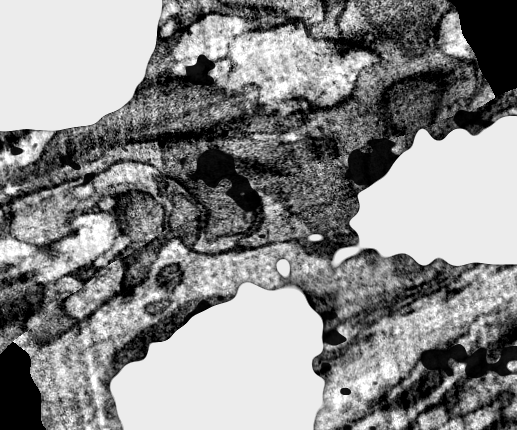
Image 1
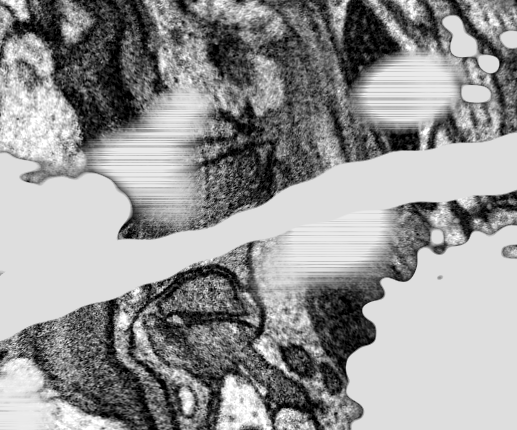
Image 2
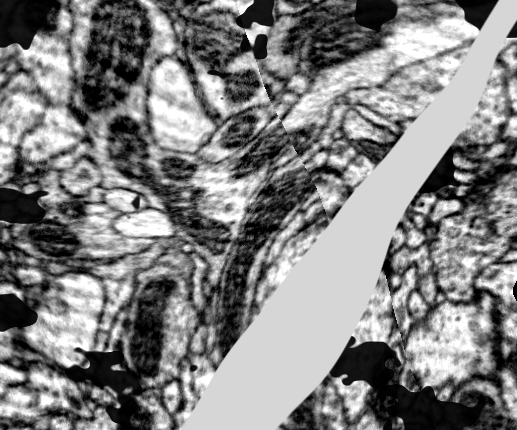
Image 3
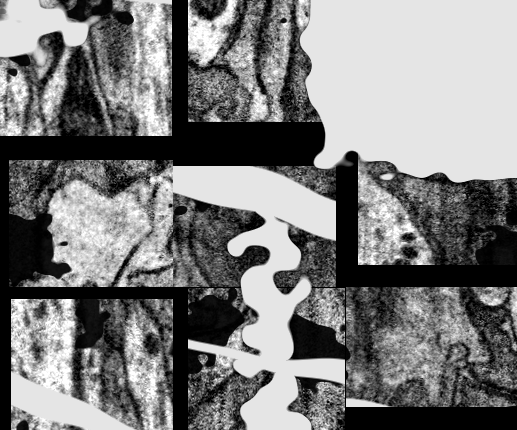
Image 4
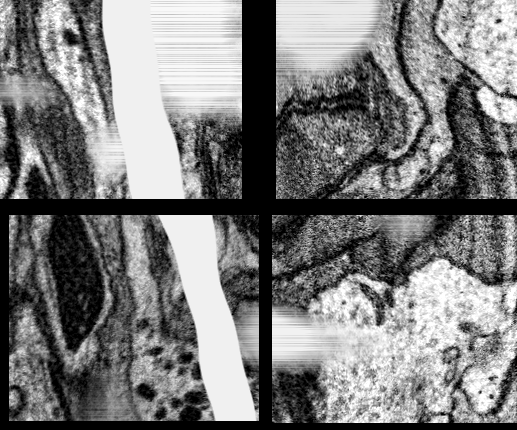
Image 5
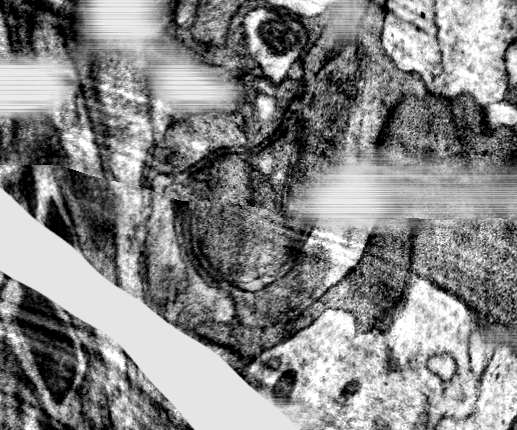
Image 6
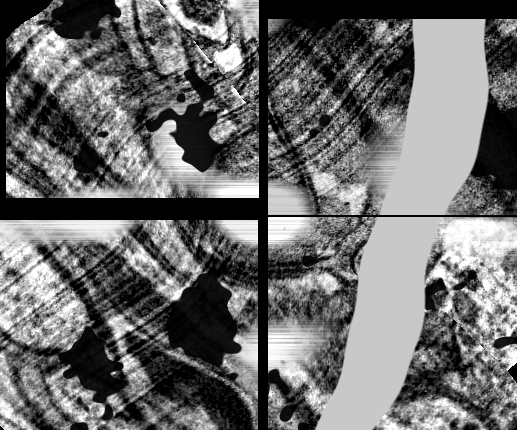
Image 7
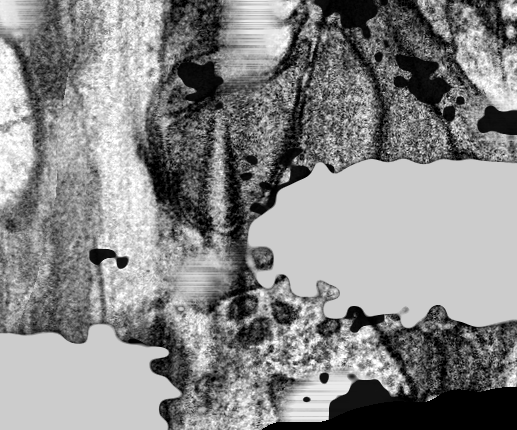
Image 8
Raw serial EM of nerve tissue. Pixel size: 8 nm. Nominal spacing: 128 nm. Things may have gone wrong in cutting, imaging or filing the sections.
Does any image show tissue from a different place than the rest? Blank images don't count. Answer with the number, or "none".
3

